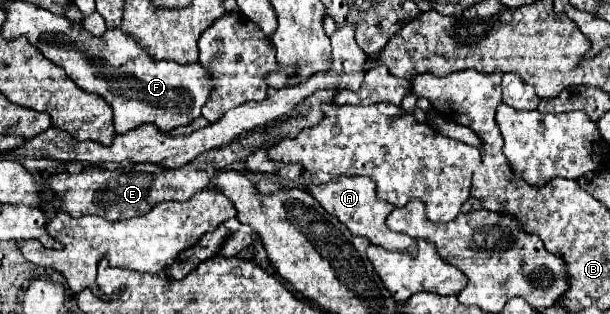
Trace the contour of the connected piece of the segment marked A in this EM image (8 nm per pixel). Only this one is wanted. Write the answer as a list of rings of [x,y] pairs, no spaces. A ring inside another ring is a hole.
[[[338,177],[332,179],[330,183],[320,183],[320,185],[308,185],[308,191],[314,195],[314,199],[334,217],[338,217],[352,235],[360,235],[370,239],[372,245],[386,247],[390,251],[400,251],[400,249],[412,249],[414,239],[404,235],[404,233],[394,233],[386,227],[386,217],[394,209],[392,203],[380,201],[374,191],[374,181],[370,177]]]

